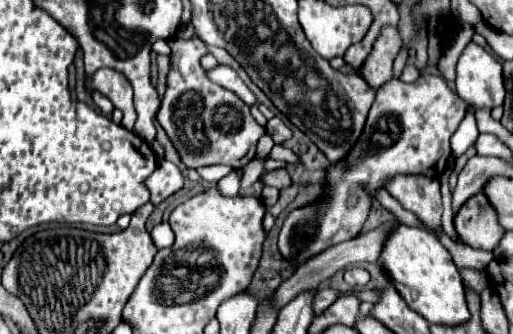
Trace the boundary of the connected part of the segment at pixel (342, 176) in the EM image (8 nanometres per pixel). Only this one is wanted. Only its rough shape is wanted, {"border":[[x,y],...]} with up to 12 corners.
{"border":[[440,76],[388,80],[328,170],[284,220],[294,266],[356,238],[398,172],[438,178],[462,98]]}

